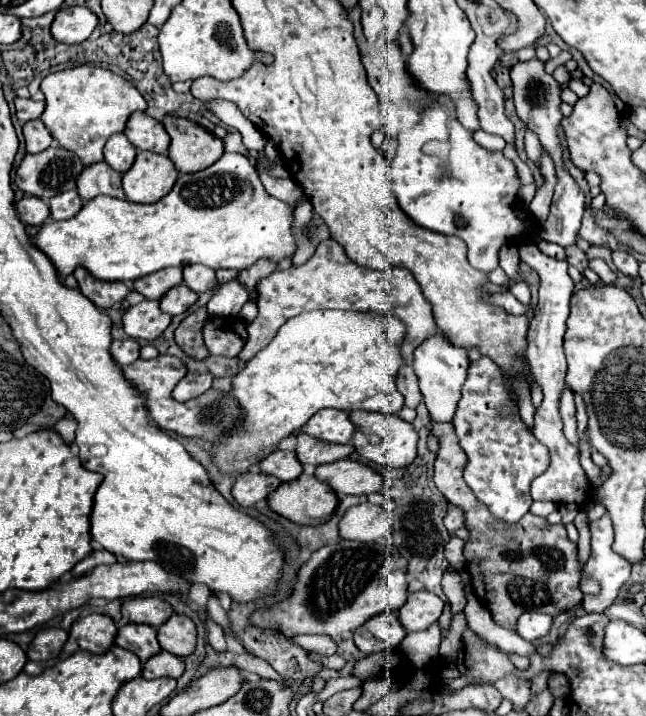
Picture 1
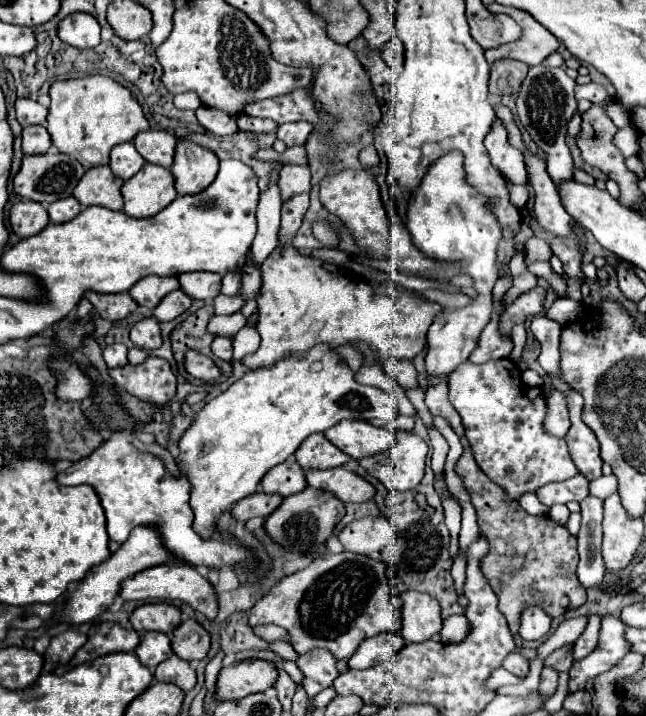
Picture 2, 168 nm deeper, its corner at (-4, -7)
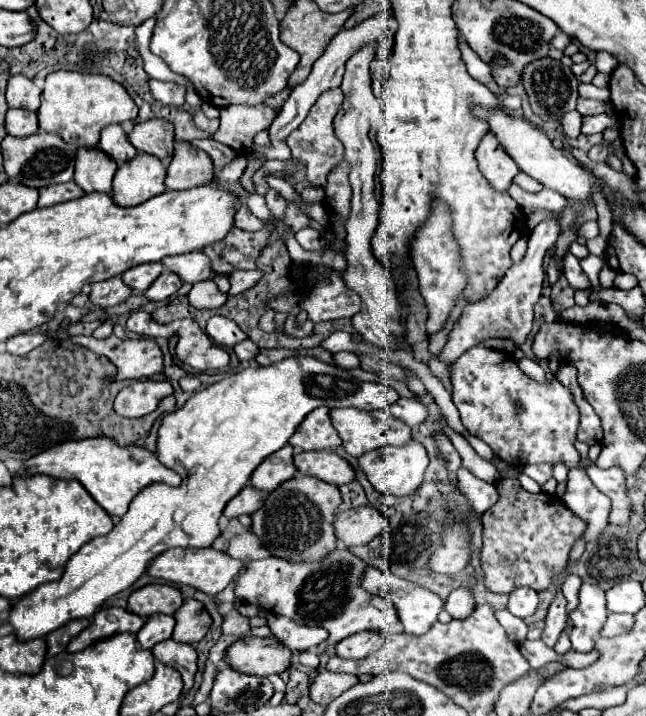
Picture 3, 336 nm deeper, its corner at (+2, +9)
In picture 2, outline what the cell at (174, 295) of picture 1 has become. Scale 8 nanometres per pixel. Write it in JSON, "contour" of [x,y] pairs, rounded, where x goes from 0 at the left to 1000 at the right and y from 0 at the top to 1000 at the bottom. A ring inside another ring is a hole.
{"contour":[[[271,405],[249,419],[249,425],[237,433],[237,439],[246,450],[265,450],[293,430],[296,430],[296,416],[283,405]]]}

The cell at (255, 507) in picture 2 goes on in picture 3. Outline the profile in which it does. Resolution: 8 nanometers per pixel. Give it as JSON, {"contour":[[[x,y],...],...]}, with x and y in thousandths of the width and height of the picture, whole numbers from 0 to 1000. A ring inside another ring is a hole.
{"contour":[[[379,679],[361,698],[354,698],[354,704],[348,707],[345,718],[354,726],[358,723],[370,723],[376,718],[392,718],[392,715],[398,715],[407,707],[413,693],[416,693],[413,687],[404,687],[404,684],[392,682],[392,679]]]}

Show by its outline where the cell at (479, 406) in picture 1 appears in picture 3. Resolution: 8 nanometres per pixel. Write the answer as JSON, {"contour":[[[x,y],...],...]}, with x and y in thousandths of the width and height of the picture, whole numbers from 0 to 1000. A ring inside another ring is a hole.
{"contour":[[[732,483],[707,508],[701,508],[701,564],[714,578],[717,595],[763,626],[794,654],[831,645],[875,645],[890,654],[896,631],[890,628],[890,606],[896,598],[896,575],[887,550],[865,531],[834,536],[803,517],[791,494]]]}

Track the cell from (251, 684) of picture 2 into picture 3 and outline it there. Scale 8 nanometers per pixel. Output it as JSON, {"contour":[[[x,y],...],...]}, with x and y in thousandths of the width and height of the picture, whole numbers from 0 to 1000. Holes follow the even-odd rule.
{"contour":[[[426,888],[420,891],[373,891],[351,905],[348,925],[370,939],[395,944],[420,944],[447,936],[450,916],[444,902],[438,902]]]}

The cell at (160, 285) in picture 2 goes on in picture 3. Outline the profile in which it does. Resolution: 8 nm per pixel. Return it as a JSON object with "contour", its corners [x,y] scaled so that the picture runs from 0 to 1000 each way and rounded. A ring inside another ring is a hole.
{"contour":[[[237,366],[237,369],[215,369],[212,374],[200,374],[200,380],[193,380],[187,385],[187,391],[212,405],[212,408],[224,408],[237,394],[240,388],[252,380],[252,369],[249,366]]]}

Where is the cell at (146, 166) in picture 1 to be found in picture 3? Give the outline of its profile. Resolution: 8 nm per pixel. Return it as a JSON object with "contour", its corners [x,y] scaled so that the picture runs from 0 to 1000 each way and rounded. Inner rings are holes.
{"contour":[[[212,215],[178,240],[172,277],[181,288],[200,291],[215,288],[255,265],[255,235],[249,223],[231,215]]]}

